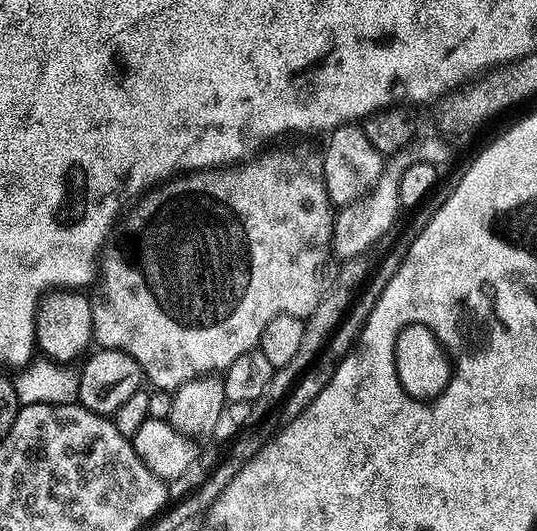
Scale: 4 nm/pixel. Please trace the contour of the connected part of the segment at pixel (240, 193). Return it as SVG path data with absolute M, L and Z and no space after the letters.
M320 152L317 153L271 153L267 157L262 156L258 165L254 163L236 168L225 169L222 171L198 171L188 175L178 175L146 192L140 198L141 202L134 207L124 218L125 230L121 234L118 232L117 245L110 244L104 250L103 256L99 261L99 285L101 281L101 298L93 301L93 341L103 349L118 349L131 357L141 368L144 380L148 382L153 389L168 389L170 391L177 389L183 383L194 381L198 377L208 377L210 375L220 374L227 367L231 367L231 363L235 363L235 359L239 359L239 355L243 355L247 351L258 348L261 344L261 336L263 335L263 327L267 327L267 323L271 323L271 319L275 319L275 315L295 315L299 318L306 318L311 311L315 311L315 307L319 307L319 299L327 288L327 277L325 281L325 256L328 258L331 253L331 242L333 239L333 218L334 212L331 210L331 202L326 193L325 172L323 171L323 157Z

